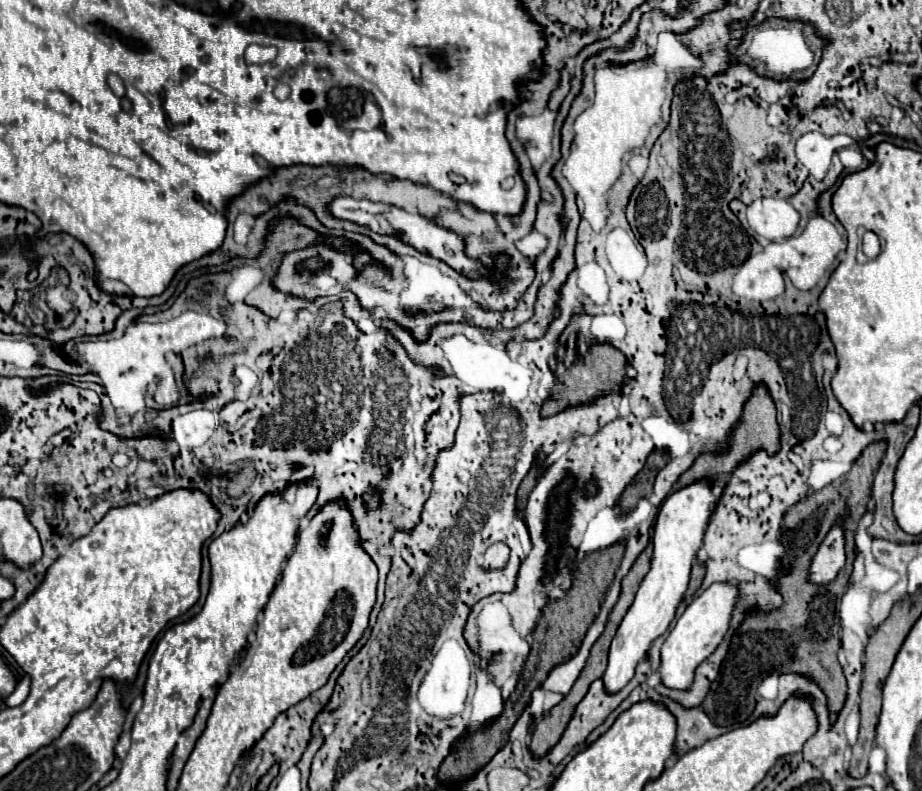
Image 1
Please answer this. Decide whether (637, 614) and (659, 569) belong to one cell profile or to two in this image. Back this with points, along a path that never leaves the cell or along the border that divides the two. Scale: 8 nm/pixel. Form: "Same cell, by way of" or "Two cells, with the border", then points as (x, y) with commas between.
Same cell, by way of (652, 592)

